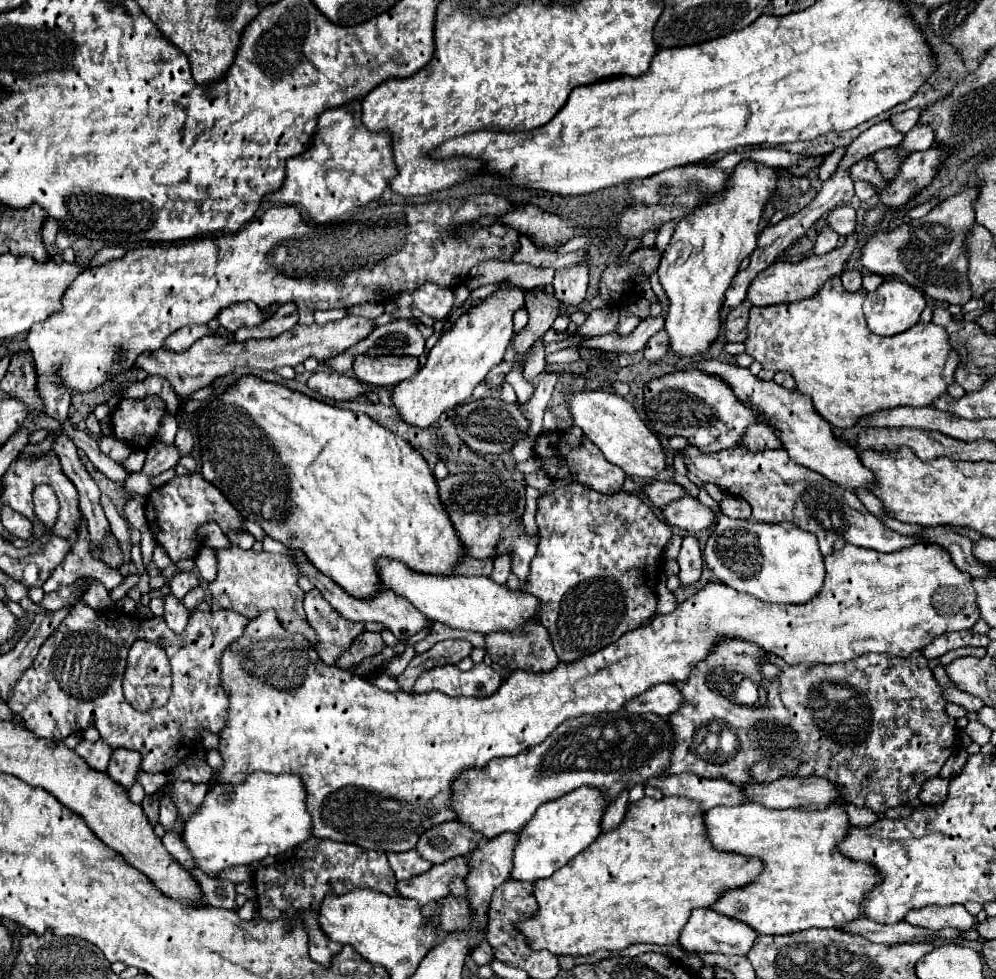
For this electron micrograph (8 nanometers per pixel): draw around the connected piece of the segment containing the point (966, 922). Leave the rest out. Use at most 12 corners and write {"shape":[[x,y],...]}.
{"shape":[[960,904],[910,910],[904,922],[938,932],[968,930],[976,918]]}

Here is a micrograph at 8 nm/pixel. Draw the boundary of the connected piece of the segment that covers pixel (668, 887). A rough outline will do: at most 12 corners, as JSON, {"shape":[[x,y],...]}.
{"shape":[[644,796],[516,922],[560,954],[674,944],[760,860]]}

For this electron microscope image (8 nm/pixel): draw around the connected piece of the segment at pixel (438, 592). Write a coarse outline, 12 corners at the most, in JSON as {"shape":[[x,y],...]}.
{"shape":[[378,558],[380,584],[428,620],[488,634],[538,600],[488,576],[420,574]]}

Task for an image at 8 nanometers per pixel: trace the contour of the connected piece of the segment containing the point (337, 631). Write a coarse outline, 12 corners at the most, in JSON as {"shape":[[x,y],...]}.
{"shape":[[316,588],[304,594],[312,648],[334,666],[364,632],[340,616]]}

